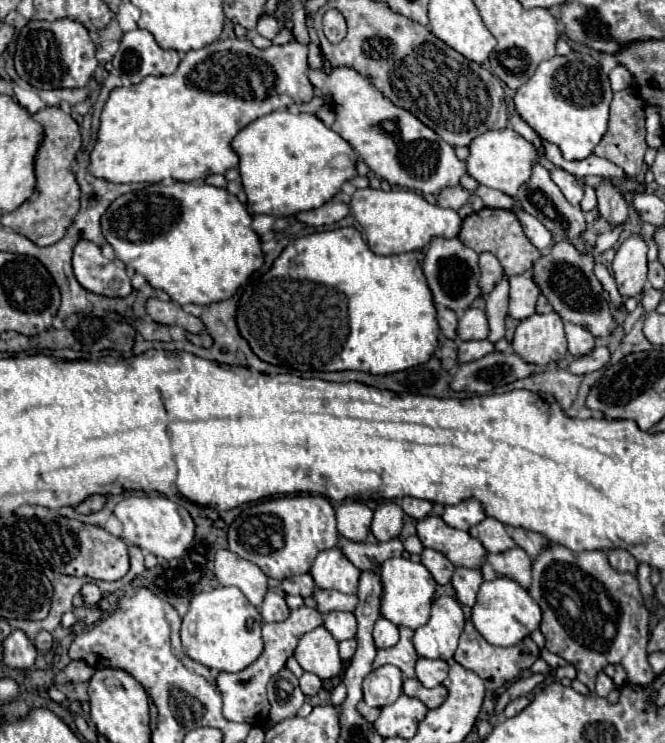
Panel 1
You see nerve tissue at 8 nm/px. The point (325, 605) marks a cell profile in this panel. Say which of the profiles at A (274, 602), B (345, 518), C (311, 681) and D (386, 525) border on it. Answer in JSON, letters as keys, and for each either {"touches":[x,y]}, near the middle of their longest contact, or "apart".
{"A":"apart","B":"apart","C":"apart","D":"apart"}

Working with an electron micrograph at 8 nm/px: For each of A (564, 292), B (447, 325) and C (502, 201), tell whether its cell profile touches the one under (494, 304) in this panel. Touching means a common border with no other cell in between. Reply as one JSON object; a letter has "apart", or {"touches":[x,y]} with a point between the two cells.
{"A":"apart","B":"apart","C":"apart"}

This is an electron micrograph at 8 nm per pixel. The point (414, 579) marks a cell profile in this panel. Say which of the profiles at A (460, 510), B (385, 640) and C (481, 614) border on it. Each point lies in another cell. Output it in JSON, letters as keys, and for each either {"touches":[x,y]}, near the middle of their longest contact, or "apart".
{"A":"apart","B":{"touches":[389,620]},"C":"apart"}

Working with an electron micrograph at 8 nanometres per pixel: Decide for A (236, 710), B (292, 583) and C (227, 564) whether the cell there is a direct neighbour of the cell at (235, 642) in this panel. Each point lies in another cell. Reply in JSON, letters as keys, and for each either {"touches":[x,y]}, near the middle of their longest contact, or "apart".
{"A":{"touches":[255,660]},"B":"apart","C":{"touches":[241,593]}}

